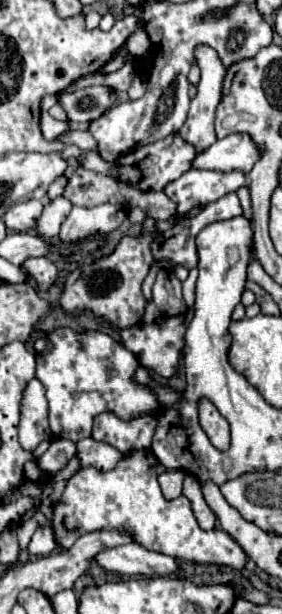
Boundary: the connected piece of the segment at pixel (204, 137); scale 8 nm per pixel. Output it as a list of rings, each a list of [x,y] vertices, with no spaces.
[[[198,44],[194,48],[194,58],[200,68],[200,82],[196,86],[196,96],[190,100],[190,110],[184,126],[180,128],[180,134],[186,142],[192,142],[196,146],[196,152],[206,150],[212,142],[216,142],[216,132],[214,132],[214,118],[216,118],[216,106],[222,100],[222,82],[226,74],[226,66],[222,64],[218,52],[206,44]]]

